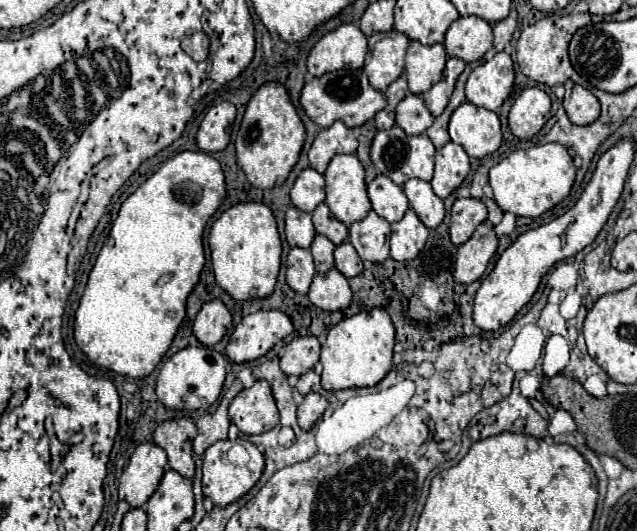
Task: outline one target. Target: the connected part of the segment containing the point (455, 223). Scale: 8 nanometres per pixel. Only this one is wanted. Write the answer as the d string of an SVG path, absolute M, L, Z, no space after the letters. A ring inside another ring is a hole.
M458 198L452 206L450 220L450 238L456 246L464 244L478 224L482 224L488 216L486 204L476 198Z

